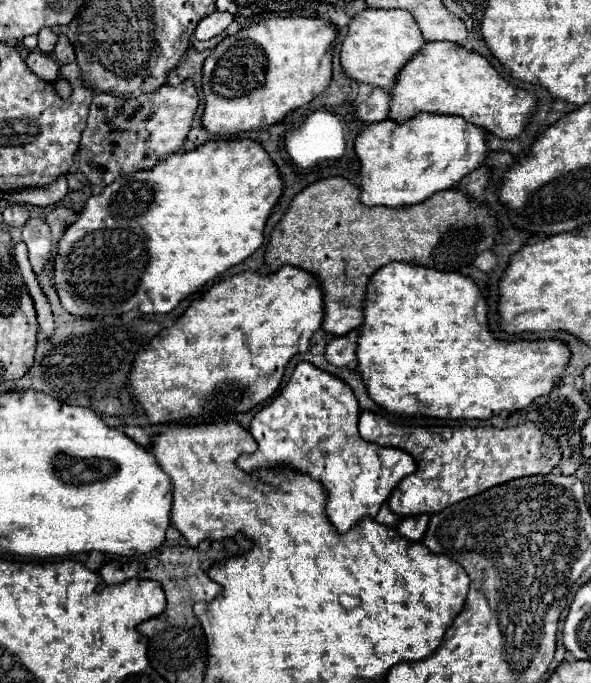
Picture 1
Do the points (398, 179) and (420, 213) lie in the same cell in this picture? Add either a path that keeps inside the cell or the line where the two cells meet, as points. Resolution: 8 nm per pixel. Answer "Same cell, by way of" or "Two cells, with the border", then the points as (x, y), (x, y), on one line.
Two cells, with the border (360, 185), (361, 202), (364, 202), (367, 206), (381, 205), (390, 206), (391, 208), (412, 206), (428, 200), (437, 192), (455, 187)

